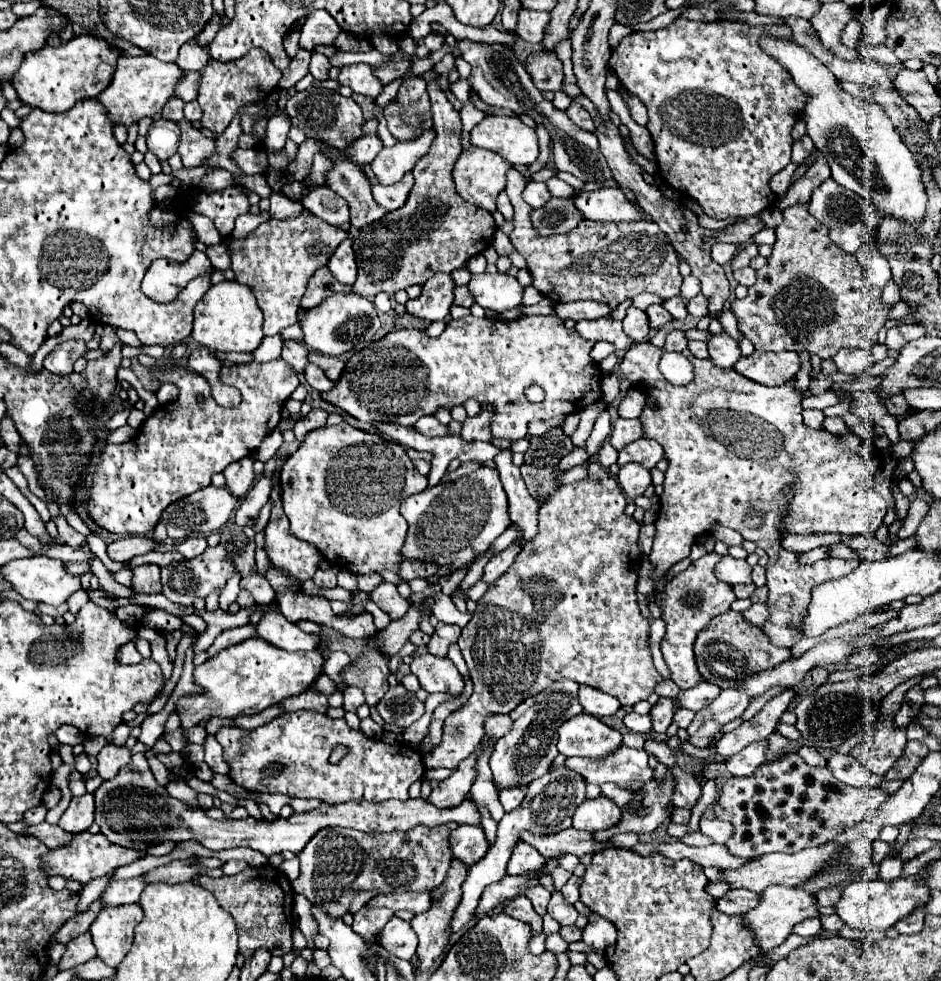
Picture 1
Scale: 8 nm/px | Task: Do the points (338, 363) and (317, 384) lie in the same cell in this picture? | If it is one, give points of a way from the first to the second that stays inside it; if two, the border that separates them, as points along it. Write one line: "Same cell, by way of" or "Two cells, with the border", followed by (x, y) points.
Two cells, with the border (309, 363), (315, 364), (316, 366), (318, 366), (318, 368), (321, 368), (324, 371), (324, 374), (326, 374), (326, 376), (334, 383)

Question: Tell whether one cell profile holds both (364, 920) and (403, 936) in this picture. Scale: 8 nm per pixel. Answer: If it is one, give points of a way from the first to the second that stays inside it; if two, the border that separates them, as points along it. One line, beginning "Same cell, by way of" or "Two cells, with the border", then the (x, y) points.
Two cells, with the border (378, 944), (379, 931), (382, 931), (383, 927), (395, 915)

